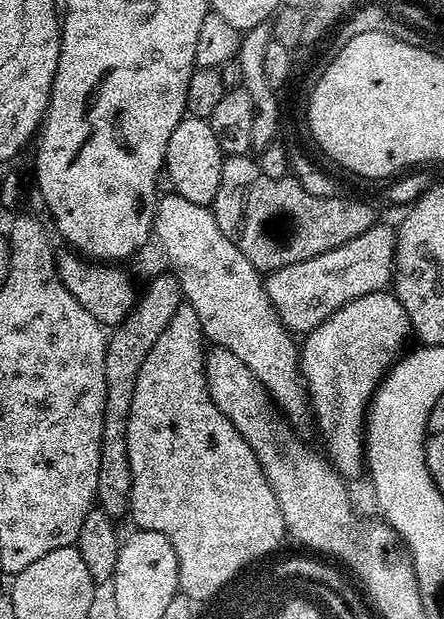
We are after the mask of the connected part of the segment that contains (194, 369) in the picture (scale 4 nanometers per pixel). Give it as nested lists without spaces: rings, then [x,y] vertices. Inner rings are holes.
[[[181,305],[165,332],[157,336],[157,344],[145,356],[145,364],[141,364],[127,425],[129,468],[133,472],[129,518],[138,529],[161,532],[173,544],[179,565],[179,589],[196,600],[213,597],[250,562],[273,553],[285,539],[277,496],[273,496],[273,488],[257,456],[253,456],[253,448],[249,448],[241,432],[233,428],[209,396],[204,357],[201,320],[197,320],[192,306]]]

